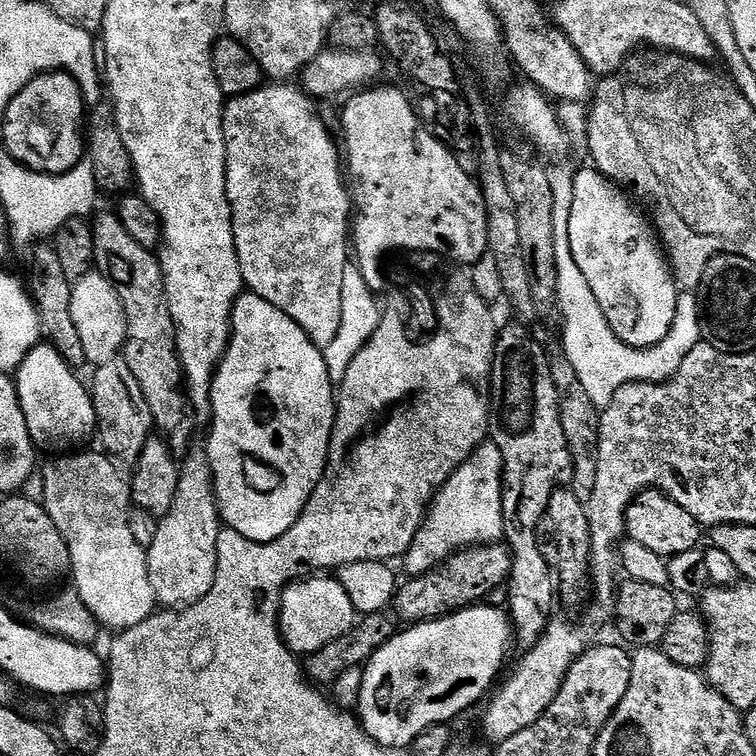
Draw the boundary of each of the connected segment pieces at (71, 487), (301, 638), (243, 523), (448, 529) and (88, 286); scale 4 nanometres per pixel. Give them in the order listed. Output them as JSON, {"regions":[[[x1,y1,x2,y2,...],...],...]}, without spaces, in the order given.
{"regions":[[[80,450,75,454,64,454,53,459,56,461,44,472,42,505,69,546,70,576,76,579,75,591,80,593,88,609,107,629,133,628,138,626,138,622,147,620,157,611,158,601,154,586,150,582,145,545,143,543,140,545,136,541,136,536,128,525,127,510,116,508,116,504,133,503,132,486,126,476,124,480,123,474,116,469,118,464,113,457,99,451,98,453,86,451,88,450]],[[316,574,311,578,301,578,284,589,284,597,280,599,280,635,284,644,297,657,307,658,312,653,322,650,322,646,330,646,338,638,350,634,350,630,358,623,358,613,347,589,340,584,339,579,327,580,327,575]],[[248,290,236,299,232,307,232,339,228,341,228,348,224,351,224,358,216,369,216,377,212,380,212,434,208,438,206,451,208,462,212,466,212,484,216,487,216,504,220,508,220,519,229,528,233,528,238,534,242,534,247,540,253,540,259,544,268,544,276,540,282,534,286,534,294,526,294,522,308,507,308,499,312,492,324,477,332,450,332,434,336,431,336,405,338,392,334,387,328,366,324,361,324,354,320,347,308,337,278,306,266,302,266,298,257,296,255,292]],[[491,442,481,444,453,472,451,478,437,491,420,533,402,557,402,563,412,571,413,577,423,576,462,548,471,548,474,544,494,544,505,539,502,480,500,484,503,472,506,472,506,457,501,445]],[[93,270,72,286,70,312,74,326,78,326,78,338,82,338,84,359,92,366,108,364,117,359,128,340,128,314,120,296,120,288,105,273,104,276,99,270]]]}

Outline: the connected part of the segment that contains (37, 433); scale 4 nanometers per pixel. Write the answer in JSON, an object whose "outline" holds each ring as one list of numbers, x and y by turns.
{"outline":[[42,342,23,360,23,364,16,372,16,381,19,392,19,400,23,406,30,436,37,449,56,452,52,454,64,454,83,447,91,437,97,435,99,420,97,418,96,403,91,391,86,390,81,380,76,376,77,372,60,353,55,345]]}

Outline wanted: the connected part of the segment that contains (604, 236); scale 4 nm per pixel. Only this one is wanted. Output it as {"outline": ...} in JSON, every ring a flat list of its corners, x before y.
{"outline":[[581,167,574,178,570,250,589,280,605,318,629,347,655,349,667,341,677,309,678,285,648,220,599,168]]}

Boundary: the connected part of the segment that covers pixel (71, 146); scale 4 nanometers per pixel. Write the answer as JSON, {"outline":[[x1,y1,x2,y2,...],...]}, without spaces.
{"outline":[[69,74,56,86,48,88,48,79,44,75,36,76,23,90,10,102,10,106,2,113,4,120,4,144,7,155,14,157,19,164,34,172,48,172,56,168,61,172,69,172,71,168,81,163,86,152,86,140,82,133,86,128,86,108,84,112,84,96,80,93,80,84,76,76]]}

